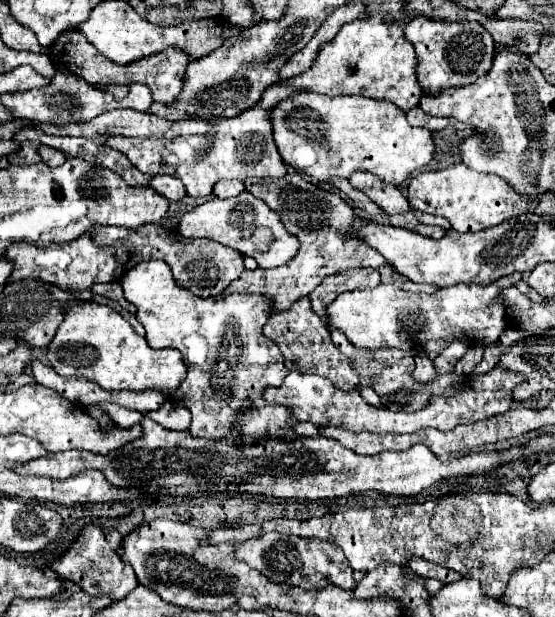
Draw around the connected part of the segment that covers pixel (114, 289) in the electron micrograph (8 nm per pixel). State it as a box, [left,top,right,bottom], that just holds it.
[92,281,136,313]

